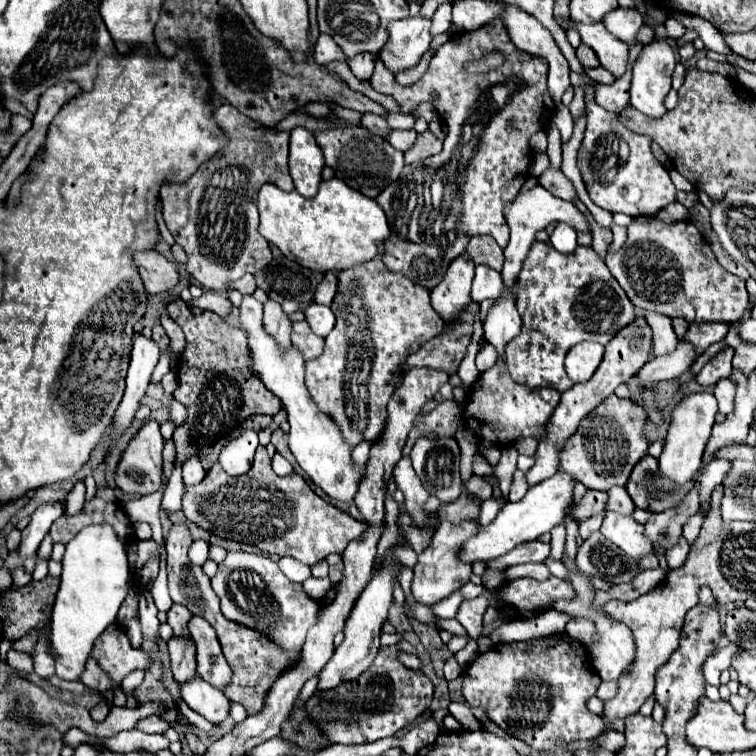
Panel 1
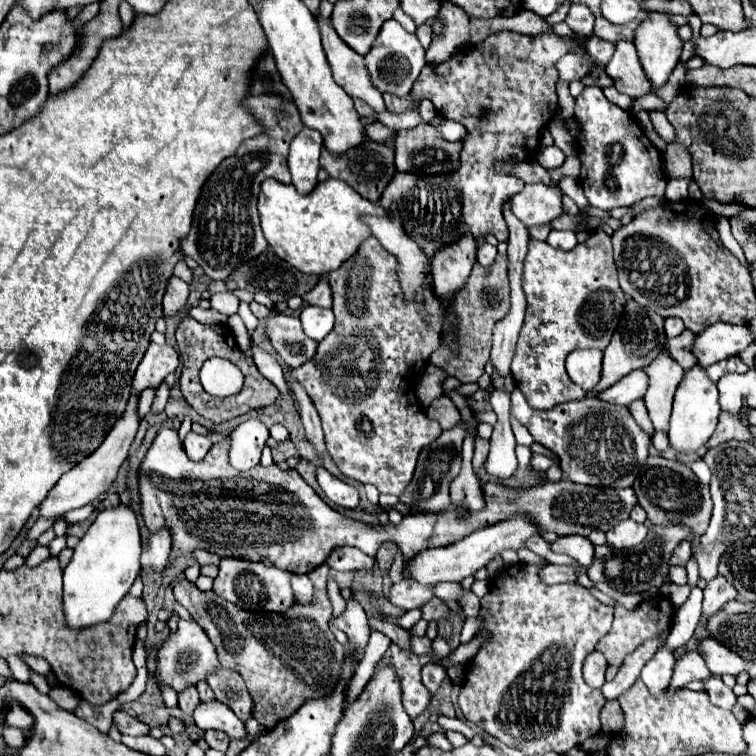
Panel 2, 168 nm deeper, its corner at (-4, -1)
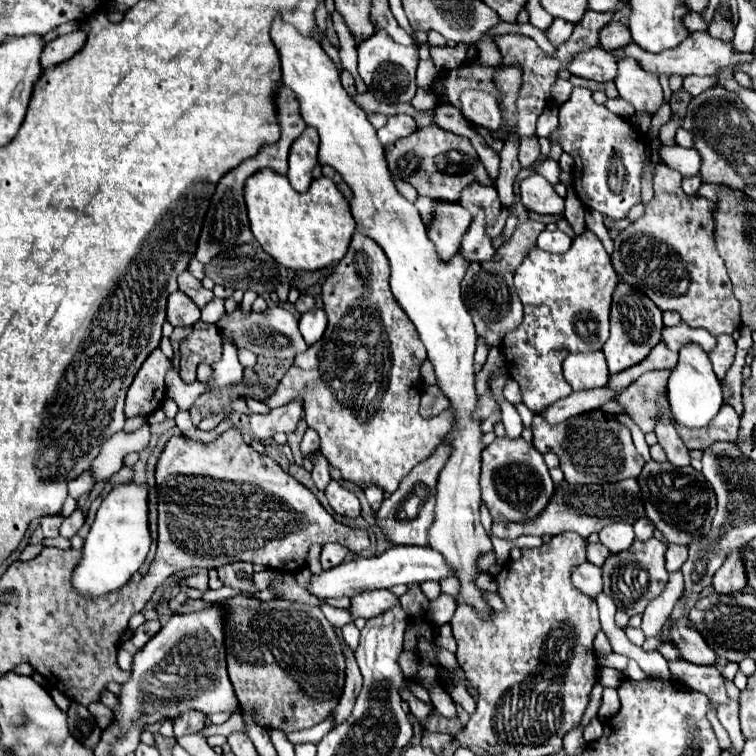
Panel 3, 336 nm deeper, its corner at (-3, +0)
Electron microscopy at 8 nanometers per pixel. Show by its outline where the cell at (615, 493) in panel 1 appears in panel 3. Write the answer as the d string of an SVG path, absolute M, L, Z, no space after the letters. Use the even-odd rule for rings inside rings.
M645 516L643 518L639 518L635 524L633 524L633 528L635 528L635 540L649 540L649 538L653 538L653 532L655 532L655 524L651 522L651 520L647 520Z

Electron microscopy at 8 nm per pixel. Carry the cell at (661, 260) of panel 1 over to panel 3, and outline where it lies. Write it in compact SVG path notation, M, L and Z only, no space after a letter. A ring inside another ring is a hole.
M659 162L655 168L653 186L655 186L655 196L645 206L645 214L639 220L635 220L629 228L625 228L615 240L615 252L611 256L615 272L629 284L635 284L639 290L643 290L661 310L679 312L685 324L693 328L705 328L713 336L733 334L737 328L741 328L741 316L739 316L741 306L731 292L731 280L715 248L715 238L713 238L715 202L697 196L687 196L681 190L681 174L665 166L663 162Z

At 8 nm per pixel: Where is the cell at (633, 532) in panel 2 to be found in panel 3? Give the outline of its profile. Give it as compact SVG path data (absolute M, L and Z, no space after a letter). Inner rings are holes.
M609 524L599 532L599 538L613 554L617 554L627 550L633 544L635 534L631 524Z

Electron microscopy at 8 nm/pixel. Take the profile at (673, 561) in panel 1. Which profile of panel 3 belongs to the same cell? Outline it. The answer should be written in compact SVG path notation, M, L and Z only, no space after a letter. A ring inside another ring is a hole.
M669 544L665 558L667 558L667 570L669 570L669 572L681 570L681 566L683 566L685 560L687 560L687 546Z

